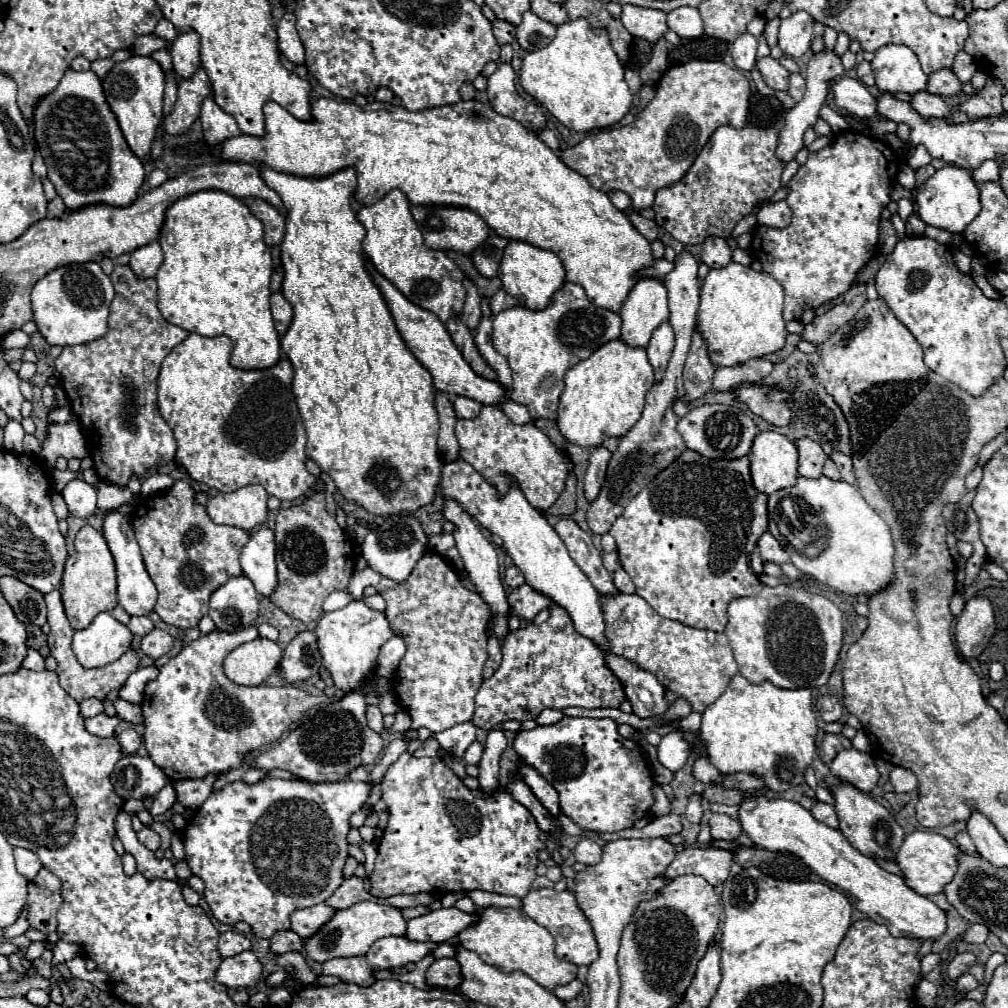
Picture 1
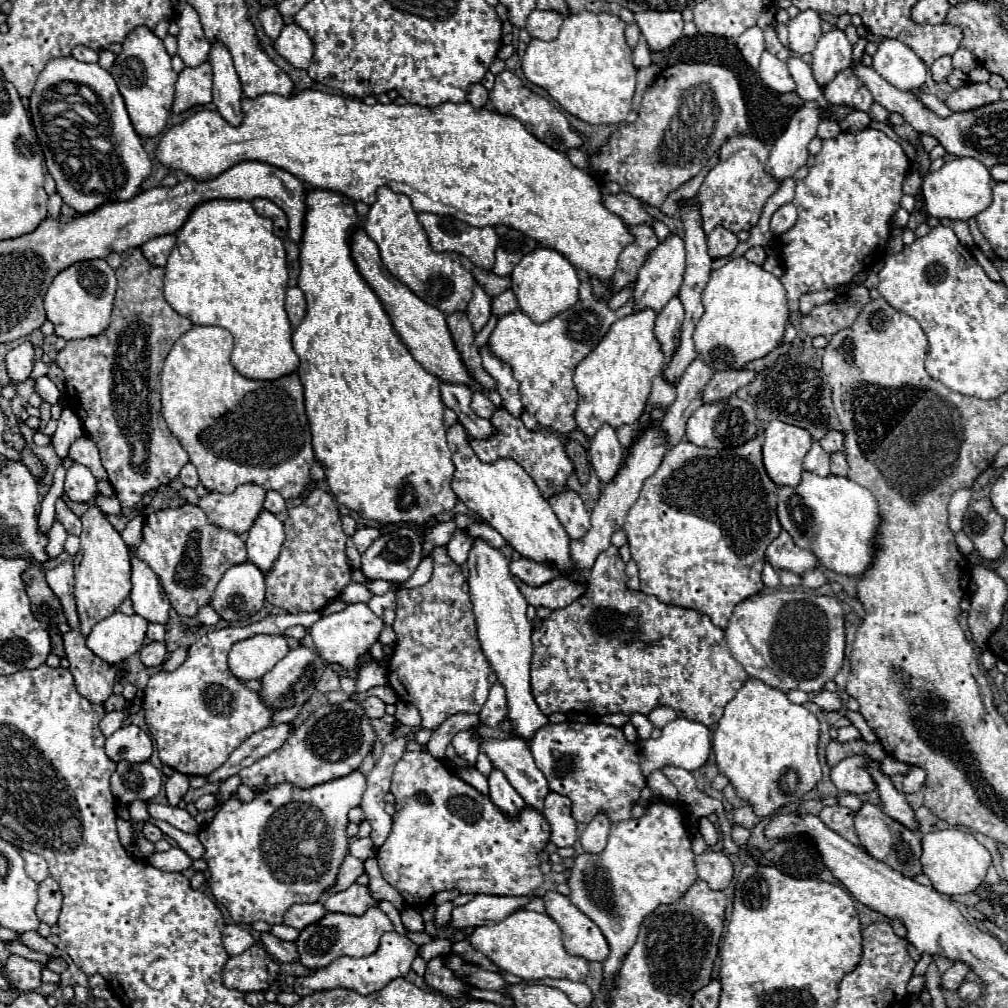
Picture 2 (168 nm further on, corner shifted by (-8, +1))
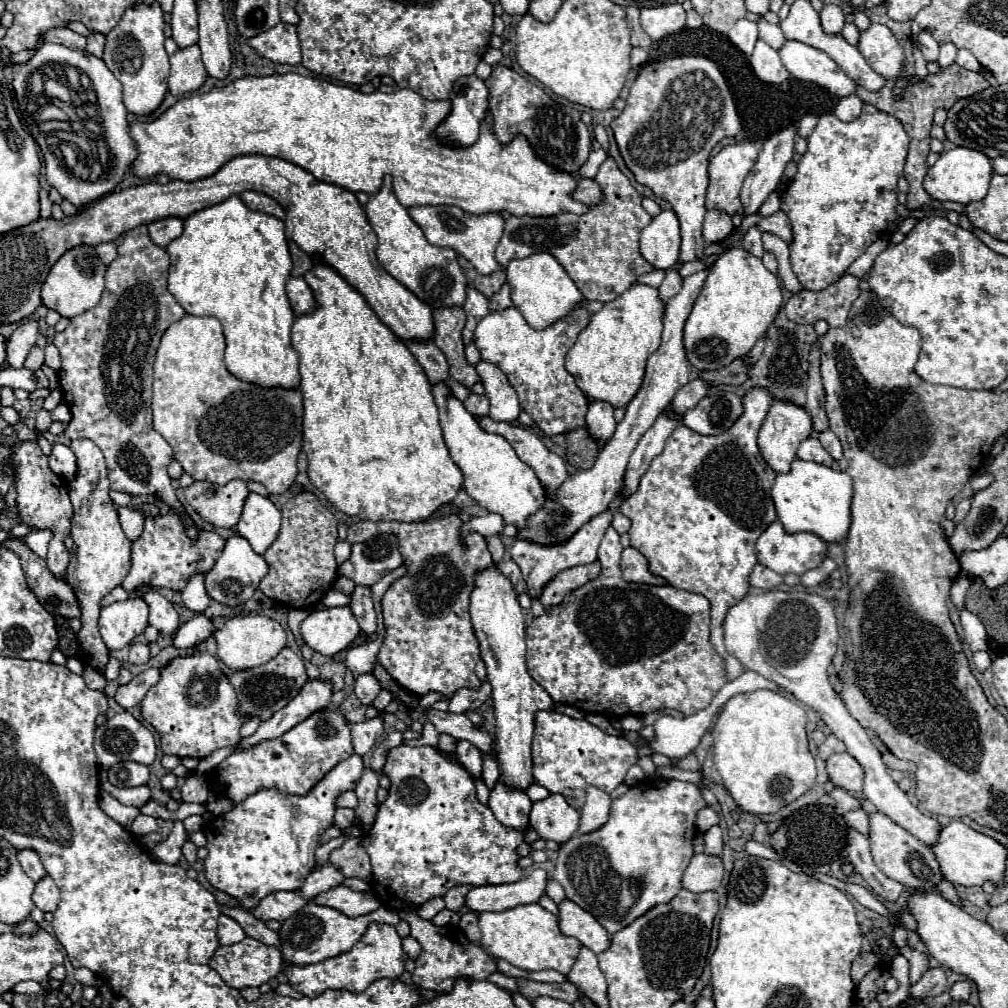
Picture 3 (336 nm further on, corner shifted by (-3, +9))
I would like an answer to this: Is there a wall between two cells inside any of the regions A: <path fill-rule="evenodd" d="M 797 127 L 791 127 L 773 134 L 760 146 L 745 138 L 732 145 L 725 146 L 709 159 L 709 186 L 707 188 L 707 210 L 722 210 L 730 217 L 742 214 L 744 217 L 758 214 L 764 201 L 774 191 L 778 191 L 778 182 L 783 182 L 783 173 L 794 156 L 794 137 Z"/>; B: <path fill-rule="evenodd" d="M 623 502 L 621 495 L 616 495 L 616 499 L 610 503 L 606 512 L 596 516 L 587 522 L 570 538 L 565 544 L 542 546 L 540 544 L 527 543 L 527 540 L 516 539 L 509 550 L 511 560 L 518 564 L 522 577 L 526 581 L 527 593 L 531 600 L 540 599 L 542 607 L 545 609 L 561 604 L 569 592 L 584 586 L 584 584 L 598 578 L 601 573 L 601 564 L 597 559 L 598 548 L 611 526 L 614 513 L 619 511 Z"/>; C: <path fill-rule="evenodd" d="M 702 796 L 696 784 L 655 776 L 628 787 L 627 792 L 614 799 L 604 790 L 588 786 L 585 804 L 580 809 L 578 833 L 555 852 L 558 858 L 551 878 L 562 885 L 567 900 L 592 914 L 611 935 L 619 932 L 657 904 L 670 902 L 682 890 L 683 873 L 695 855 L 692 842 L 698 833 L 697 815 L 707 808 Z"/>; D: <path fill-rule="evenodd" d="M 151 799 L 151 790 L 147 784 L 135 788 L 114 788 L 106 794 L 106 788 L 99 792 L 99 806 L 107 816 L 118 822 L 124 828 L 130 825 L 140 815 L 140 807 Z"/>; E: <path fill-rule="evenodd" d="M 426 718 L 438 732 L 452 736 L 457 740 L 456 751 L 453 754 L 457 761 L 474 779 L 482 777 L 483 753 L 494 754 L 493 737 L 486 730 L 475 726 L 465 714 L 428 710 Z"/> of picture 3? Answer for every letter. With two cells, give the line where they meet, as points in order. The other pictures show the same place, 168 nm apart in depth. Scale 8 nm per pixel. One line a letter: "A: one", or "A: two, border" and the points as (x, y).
A: two, border (760, 146), (755, 162), (745, 175), (739, 190), (742, 213)
B: two, border (596, 558), (589, 563), (573, 565), (562, 569), (543, 588), (539, 598)
C: two, border (612, 799), (606, 821), (592, 831), (578, 833)
D: two, border (112, 792), (111, 794), (120, 802), (127, 805), (135, 805), (138, 809)
E: two, border (457, 740), (466, 739), (470, 741), (482, 753)

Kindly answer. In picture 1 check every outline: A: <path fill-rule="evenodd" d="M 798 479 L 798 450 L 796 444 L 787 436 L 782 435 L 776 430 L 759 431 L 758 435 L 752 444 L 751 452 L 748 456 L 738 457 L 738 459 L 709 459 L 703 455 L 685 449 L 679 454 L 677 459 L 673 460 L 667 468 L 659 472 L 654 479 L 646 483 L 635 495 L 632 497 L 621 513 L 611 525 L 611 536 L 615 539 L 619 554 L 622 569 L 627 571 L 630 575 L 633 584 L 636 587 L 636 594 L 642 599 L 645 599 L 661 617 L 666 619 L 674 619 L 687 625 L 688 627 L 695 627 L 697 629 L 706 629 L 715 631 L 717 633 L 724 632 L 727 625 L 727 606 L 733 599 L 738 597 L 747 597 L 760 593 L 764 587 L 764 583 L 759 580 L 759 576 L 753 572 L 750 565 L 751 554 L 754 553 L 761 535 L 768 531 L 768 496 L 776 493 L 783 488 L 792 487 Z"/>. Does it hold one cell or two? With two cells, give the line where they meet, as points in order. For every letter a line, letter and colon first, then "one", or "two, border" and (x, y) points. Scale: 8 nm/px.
A: two, border (748, 456), (752, 484), (759, 491), (768, 495)

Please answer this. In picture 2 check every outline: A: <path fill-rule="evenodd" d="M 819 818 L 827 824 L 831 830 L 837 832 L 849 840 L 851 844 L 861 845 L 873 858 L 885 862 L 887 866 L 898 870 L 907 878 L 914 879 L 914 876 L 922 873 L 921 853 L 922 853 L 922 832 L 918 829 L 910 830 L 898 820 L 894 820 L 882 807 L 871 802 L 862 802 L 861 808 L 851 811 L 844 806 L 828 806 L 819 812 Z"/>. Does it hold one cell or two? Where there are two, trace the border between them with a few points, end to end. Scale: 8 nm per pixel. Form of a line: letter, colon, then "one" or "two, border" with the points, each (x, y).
A: two, border (854, 811), (853, 826), (860, 844)

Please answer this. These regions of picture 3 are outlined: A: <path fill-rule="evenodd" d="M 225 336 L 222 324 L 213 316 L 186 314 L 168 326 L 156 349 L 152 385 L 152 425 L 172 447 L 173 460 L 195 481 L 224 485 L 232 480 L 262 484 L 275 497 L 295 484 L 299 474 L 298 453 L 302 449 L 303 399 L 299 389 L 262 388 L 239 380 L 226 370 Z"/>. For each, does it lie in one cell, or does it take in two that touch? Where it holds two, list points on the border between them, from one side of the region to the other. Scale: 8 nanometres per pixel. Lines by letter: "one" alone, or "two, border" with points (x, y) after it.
A: one

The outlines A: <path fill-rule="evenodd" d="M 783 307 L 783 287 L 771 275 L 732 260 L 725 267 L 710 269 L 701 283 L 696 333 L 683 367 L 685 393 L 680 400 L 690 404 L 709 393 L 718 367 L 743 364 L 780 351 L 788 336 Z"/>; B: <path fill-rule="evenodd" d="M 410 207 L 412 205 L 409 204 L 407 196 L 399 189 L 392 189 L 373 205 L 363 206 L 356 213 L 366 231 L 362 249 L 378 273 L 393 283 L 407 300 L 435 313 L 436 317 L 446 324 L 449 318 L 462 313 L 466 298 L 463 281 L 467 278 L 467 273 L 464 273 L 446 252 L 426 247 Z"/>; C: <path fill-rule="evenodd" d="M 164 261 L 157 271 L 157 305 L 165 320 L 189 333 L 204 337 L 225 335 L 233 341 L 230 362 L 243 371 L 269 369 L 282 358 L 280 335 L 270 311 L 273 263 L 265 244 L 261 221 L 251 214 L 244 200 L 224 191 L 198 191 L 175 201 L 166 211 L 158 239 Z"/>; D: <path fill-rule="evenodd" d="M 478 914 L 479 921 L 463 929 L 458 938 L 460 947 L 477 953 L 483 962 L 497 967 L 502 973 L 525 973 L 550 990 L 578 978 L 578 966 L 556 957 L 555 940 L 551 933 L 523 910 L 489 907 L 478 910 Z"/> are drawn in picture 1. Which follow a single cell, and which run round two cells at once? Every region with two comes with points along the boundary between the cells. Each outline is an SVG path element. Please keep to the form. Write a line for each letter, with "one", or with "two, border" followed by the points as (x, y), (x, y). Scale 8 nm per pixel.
A: two, border (696, 332), (706, 345), (708, 358), (718, 366)
B: one
C: one
D: one

